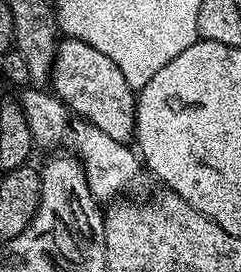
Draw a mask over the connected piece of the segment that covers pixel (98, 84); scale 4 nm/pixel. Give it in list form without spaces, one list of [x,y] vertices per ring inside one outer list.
[[[63,38],[54,52],[54,67],[50,70],[48,83],[53,94],[73,114],[75,111],[79,120],[100,129],[100,133],[108,133],[112,141],[129,144],[135,138],[138,108],[135,88],[124,81],[124,73],[120,73],[120,68],[110,58],[104,57],[100,49],[92,49],[92,45],[79,39]]]

